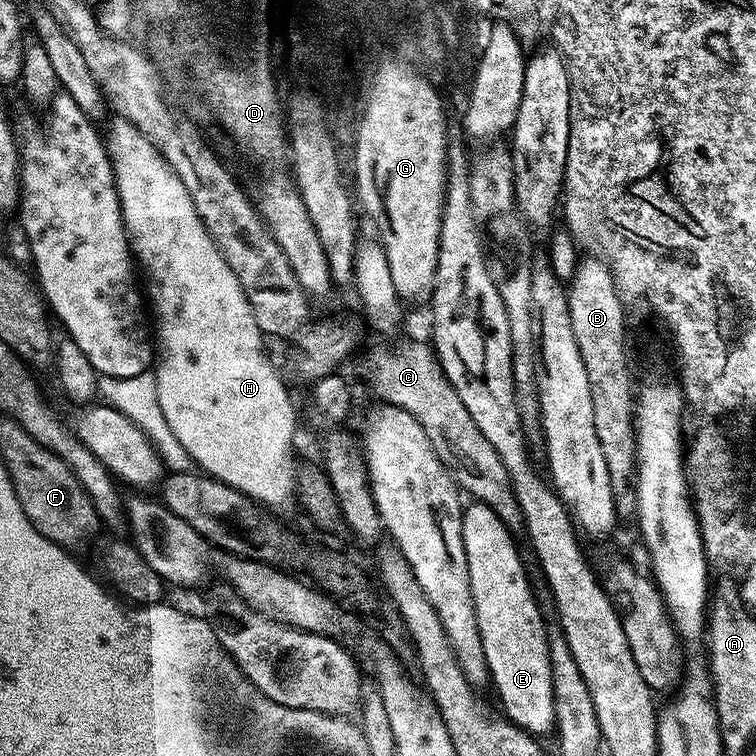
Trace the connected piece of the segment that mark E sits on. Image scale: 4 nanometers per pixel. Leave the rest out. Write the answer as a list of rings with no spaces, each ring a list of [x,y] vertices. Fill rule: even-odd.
[[[472,502],[463,509],[462,538],[466,550],[466,562],[470,570],[470,590],[474,598],[474,610],[478,618],[478,630],[482,634],[482,650],[486,650],[486,662],[490,673],[490,684],[500,695],[504,703],[503,715],[517,727],[531,733],[536,738],[543,732],[553,731],[555,708],[552,700],[551,660],[548,657],[545,622],[540,614],[540,605],[536,602],[533,585],[528,585],[528,576],[524,573],[524,564],[516,553],[513,533],[503,524],[496,511],[487,504]]]

